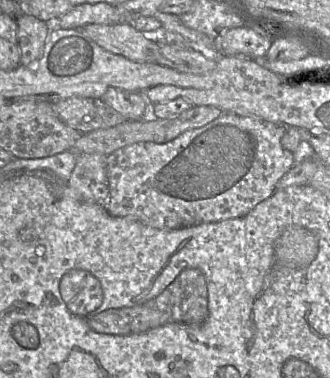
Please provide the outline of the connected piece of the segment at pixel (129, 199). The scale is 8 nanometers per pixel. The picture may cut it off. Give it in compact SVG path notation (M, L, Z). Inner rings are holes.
M223 113L214 121L200 128L187 130L167 143L139 142L119 148L107 156L106 169L109 183L109 197L106 208L109 214L114 217L134 219L146 226L164 230L180 229L246 216L256 205L272 195L277 182L295 164L293 153L284 149L281 145L281 138L286 128L287 126L282 124L270 123L233 113Z

